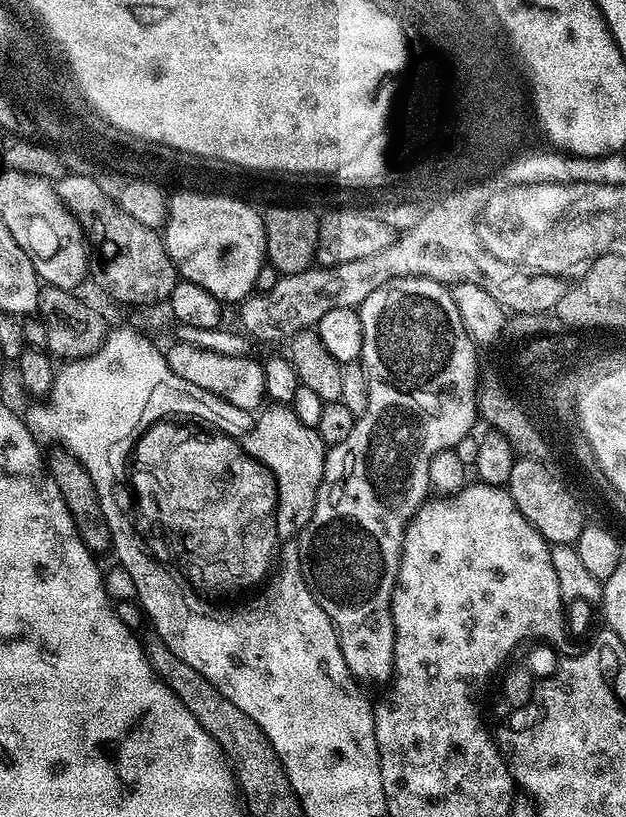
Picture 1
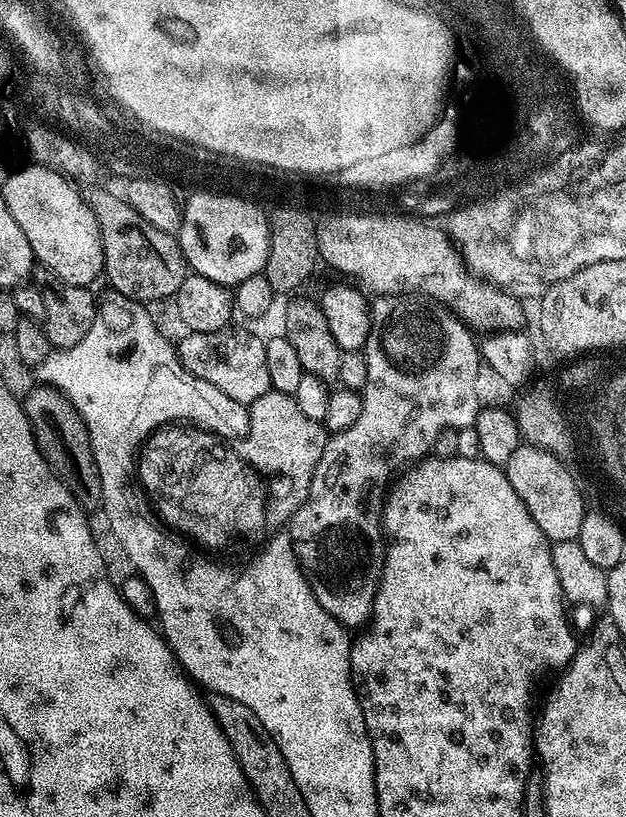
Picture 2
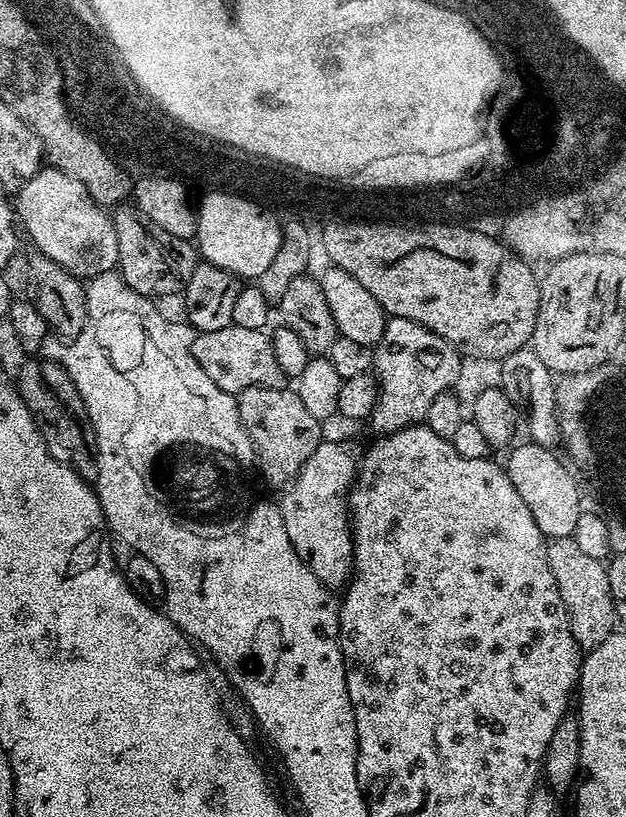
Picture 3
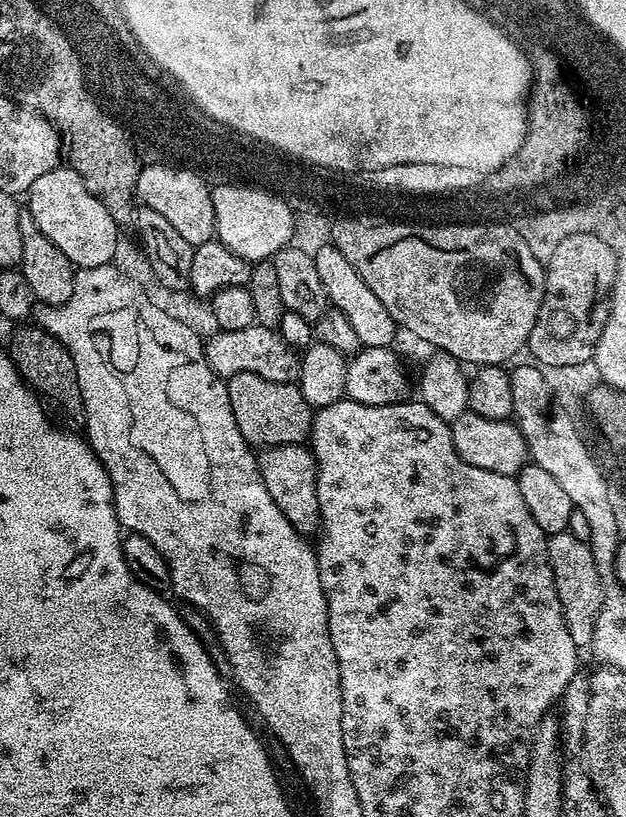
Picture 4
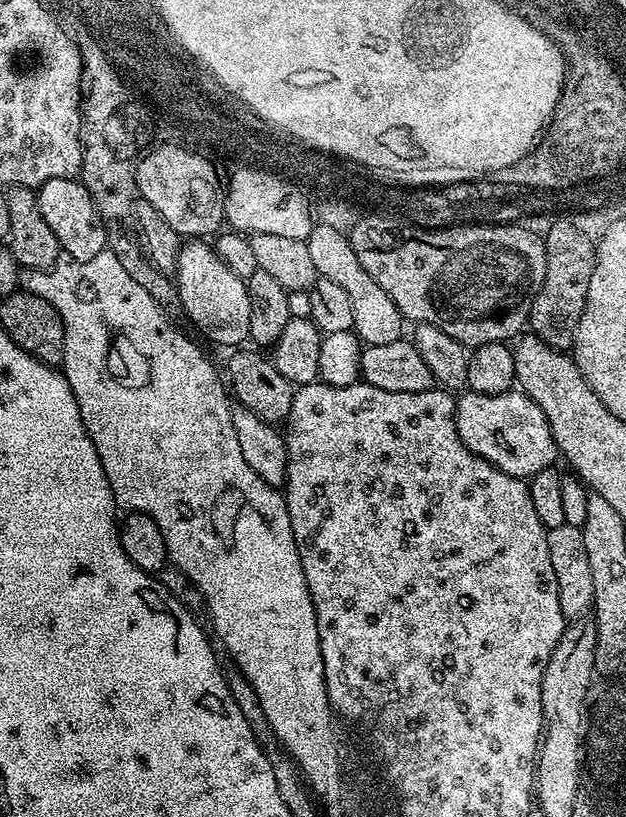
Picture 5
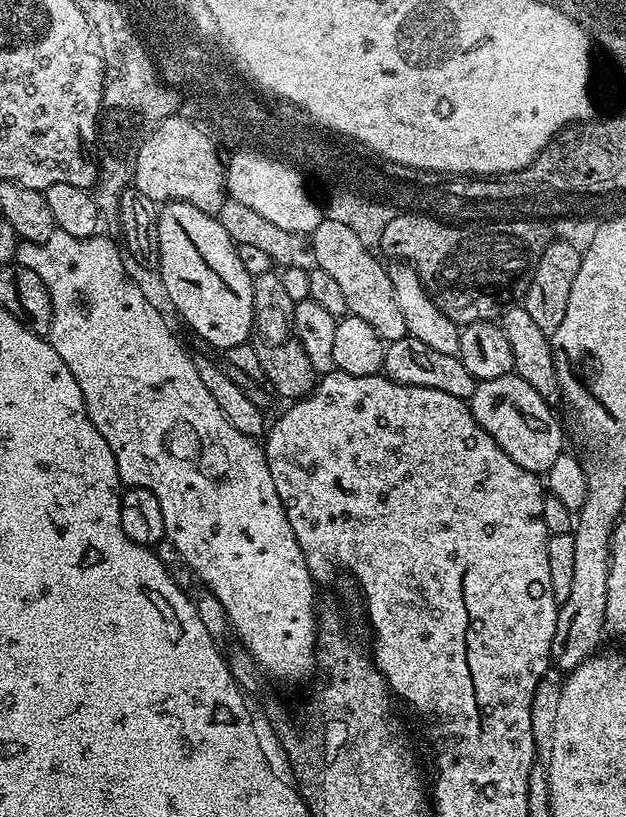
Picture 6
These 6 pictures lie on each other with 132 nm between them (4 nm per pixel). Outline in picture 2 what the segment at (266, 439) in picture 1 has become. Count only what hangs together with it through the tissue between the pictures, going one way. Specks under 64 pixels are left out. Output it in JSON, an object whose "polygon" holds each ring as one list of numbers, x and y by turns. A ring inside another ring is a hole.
{"polygon":[[281,392,262,394,247,405,248,435,243,437,238,451,241,458,266,481,268,506,264,515,265,525,280,530,292,523,294,514,308,500,314,470,328,445,329,433,323,423,306,418,295,396]]}

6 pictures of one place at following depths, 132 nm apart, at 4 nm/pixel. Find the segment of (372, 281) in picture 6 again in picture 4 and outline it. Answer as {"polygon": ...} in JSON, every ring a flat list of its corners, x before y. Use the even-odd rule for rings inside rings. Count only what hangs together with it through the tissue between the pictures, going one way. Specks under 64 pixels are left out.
{"polygon":[[329,242,316,251,312,261,314,266,318,266,318,278,322,278,322,286,328,295,329,305,335,311,346,314,346,319,350,326,354,326,361,345,366,348,392,348,395,345,398,325,394,318,390,318,386,306,382,306,382,301,374,295,374,290,370,290,370,286,362,282,362,274,358,274,358,270,350,266,346,254,342,254,342,250,336,249]]}

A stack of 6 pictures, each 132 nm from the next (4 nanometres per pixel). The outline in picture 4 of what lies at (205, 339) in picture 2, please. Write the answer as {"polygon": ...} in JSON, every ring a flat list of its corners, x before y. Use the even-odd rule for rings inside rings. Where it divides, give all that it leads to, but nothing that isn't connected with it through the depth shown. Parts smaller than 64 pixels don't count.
{"polygon":[[253,323,242,330,220,330,217,336,207,337,204,353,208,365,216,371,217,376,227,378,239,372,258,374,270,378,270,382,297,383,300,379,300,356,280,337,276,328,267,328,265,324]]}

